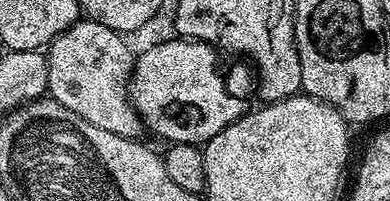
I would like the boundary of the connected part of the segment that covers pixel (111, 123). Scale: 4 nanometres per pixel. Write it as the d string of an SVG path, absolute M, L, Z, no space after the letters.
M82 18L63 34L59 34L47 46L49 75L48 95L58 100L67 110L75 110L79 118L87 118L91 126L99 126L99 130L111 130L111 134L119 134L123 138L137 138L143 132L141 118L129 101L129 78L133 74L134 49L125 45L126 37L119 32L112 32L107 26L88 18Z

